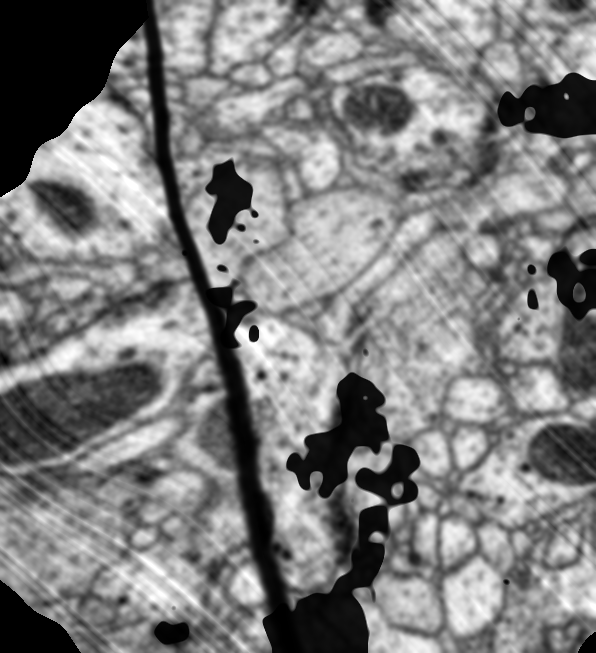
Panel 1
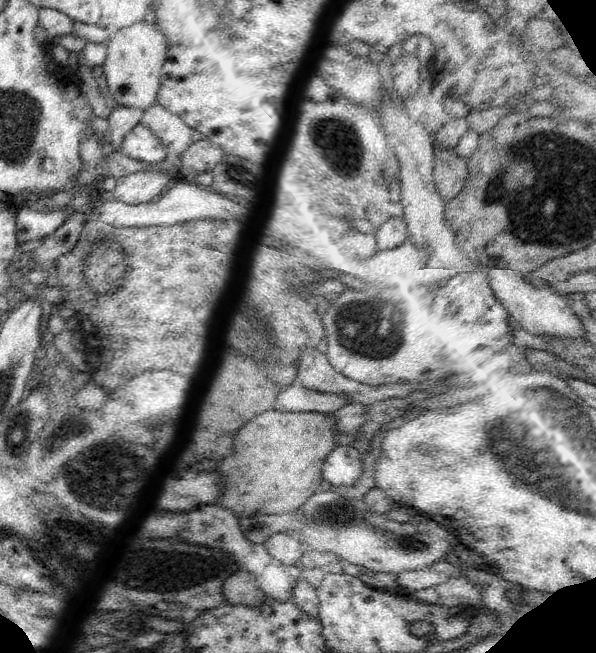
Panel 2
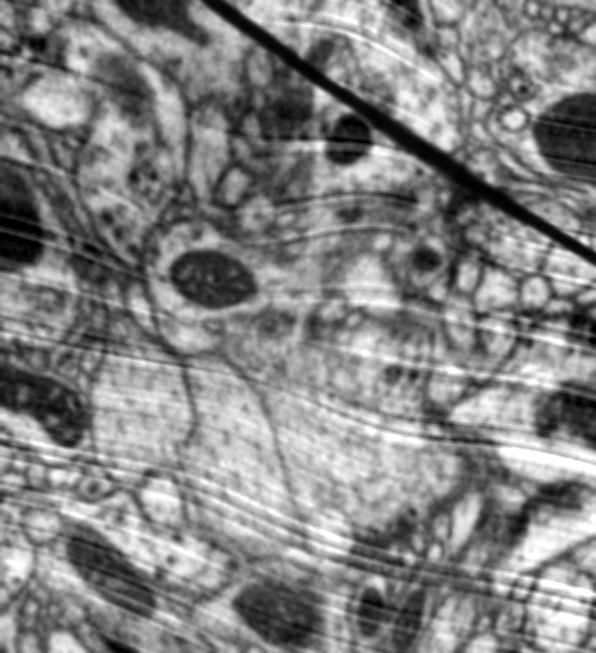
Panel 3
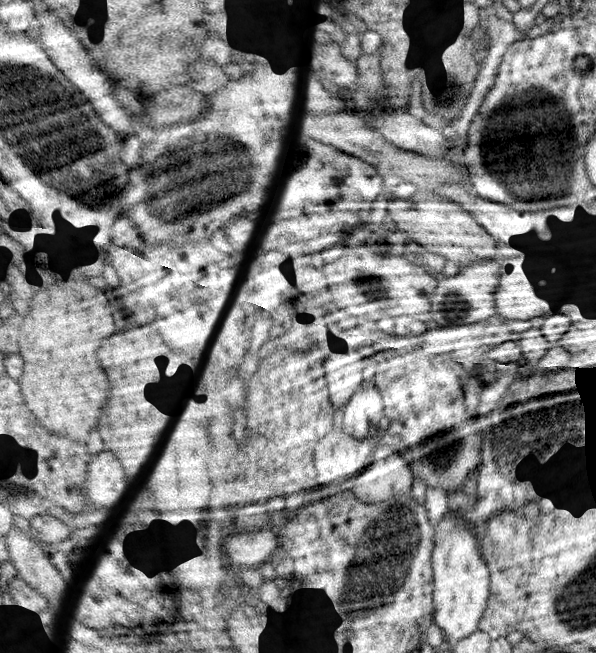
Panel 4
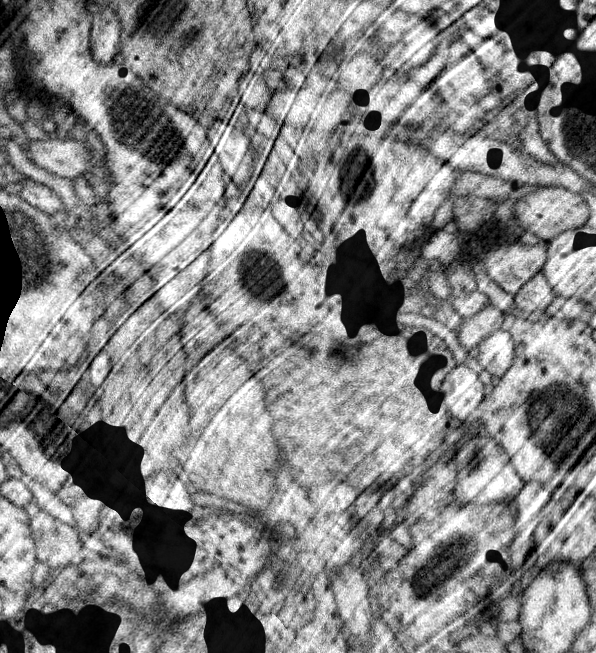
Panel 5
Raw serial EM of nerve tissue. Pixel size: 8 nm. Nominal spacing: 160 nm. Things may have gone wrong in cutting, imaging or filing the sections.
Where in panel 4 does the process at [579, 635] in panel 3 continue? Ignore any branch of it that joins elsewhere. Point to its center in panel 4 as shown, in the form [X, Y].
[462, 584]

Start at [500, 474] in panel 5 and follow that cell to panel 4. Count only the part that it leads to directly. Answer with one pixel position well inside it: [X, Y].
[389, 475]

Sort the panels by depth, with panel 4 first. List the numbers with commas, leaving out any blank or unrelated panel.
4, 1, 5, 3, 2

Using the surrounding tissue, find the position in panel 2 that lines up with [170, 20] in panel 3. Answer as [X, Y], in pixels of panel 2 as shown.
[522, 212]

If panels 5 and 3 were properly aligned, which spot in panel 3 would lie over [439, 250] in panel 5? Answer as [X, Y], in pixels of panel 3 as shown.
[451, 208]

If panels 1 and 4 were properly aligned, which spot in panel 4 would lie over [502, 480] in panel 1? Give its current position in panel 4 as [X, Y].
[410, 381]

